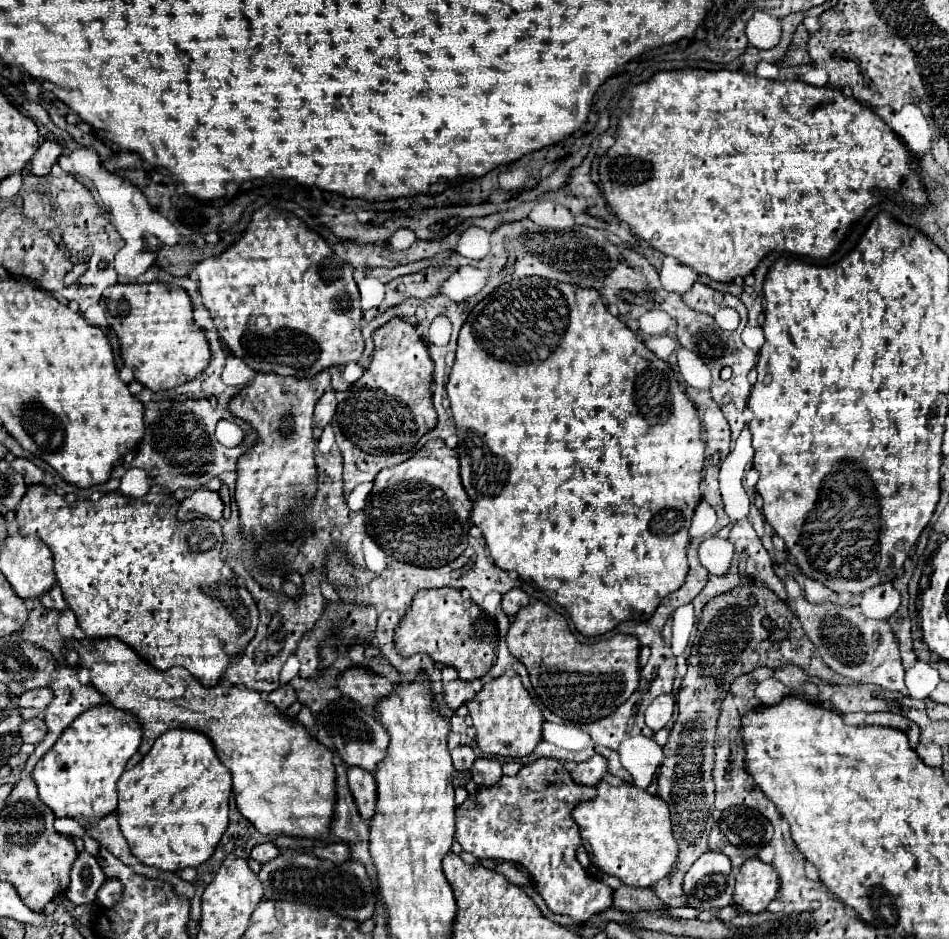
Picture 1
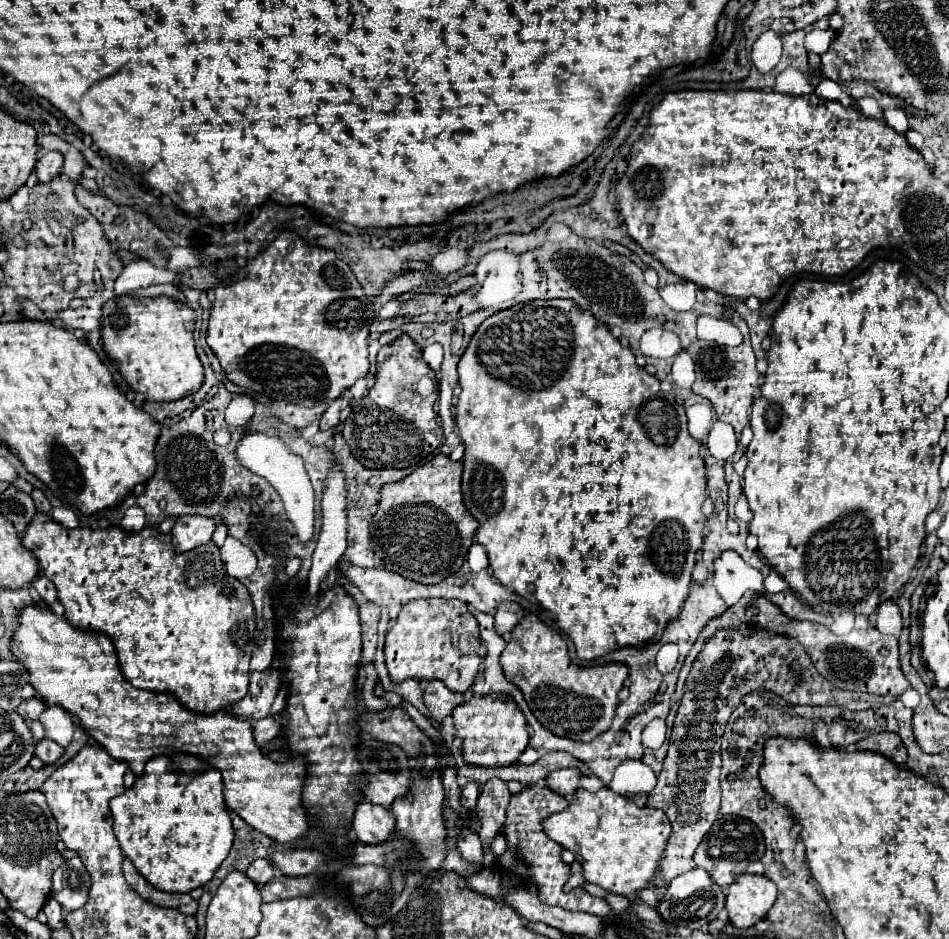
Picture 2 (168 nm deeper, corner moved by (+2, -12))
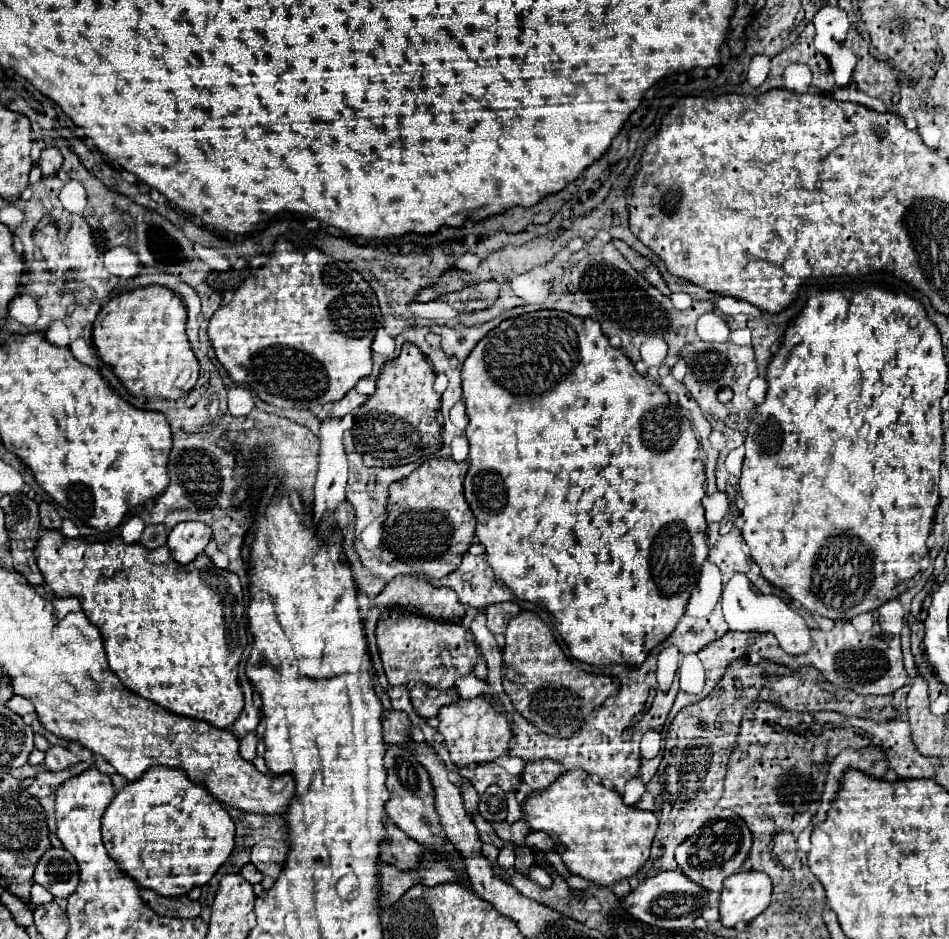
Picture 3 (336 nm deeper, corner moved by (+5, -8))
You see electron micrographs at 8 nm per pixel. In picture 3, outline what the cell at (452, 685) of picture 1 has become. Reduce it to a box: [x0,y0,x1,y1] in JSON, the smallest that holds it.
[411,683,459,719]

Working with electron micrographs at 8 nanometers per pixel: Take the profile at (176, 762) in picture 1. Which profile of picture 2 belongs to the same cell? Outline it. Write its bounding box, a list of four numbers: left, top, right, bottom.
[110,753,234,893]

